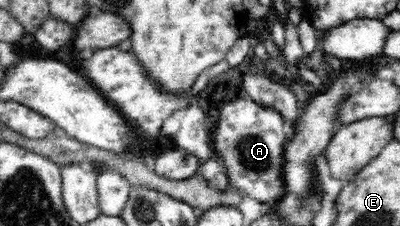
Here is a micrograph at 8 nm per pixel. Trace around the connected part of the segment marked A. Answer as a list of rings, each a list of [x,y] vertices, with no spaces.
[[[240,97],[222,104],[211,139],[216,154],[225,161],[231,186],[242,190],[249,198],[273,204],[288,194],[284,169],[288,137],[288,130],[276,110],[263,108],[249,98]]]

